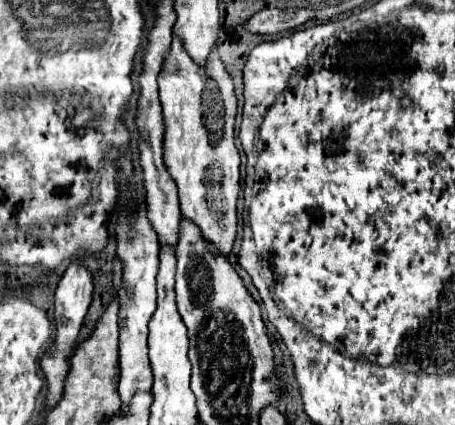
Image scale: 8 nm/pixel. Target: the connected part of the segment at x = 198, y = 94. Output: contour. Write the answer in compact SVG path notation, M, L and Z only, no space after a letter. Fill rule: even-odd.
M173 40L171 54L167 56L157 80L165 124L163 164L173 182L177 184L181 216L199 226L201 236L217 246L217 254L229 256L233 242L237 238L237 196L239 196L239 152L233 140L237 98L233 92L231 76L225 72L217 50L215 56L211 56L211 60L207 60L207 64L199 70L199 64L195 64L187 56L187 52L183 52L183 44L179 44L179 40Z

